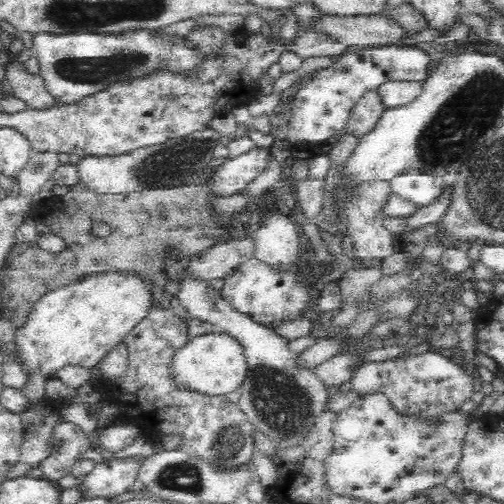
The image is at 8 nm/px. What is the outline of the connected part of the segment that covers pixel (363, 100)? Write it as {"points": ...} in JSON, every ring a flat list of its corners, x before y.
{"points":[[377,90,365,92,354,106,343,134,353,136,359,141,372,132,384,110]]}

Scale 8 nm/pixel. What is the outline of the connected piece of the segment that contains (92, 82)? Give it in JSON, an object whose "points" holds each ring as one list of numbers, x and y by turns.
{"points":[[78,30,74,33,33,34,33,56,40,64,40,75,48,93,56,101,72,104,106,88,117,80,149,73,162,65,170,71,193,71,201,55,188,50,180,36,157,36,155,31,138,30,124,34,94,34]]}

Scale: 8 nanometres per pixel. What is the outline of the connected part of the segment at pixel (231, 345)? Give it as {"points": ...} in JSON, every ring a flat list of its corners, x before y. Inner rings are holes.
{"points":[[215,332,190,339,184,348,176,352,171,373,181,387,210,396,225,395,242,387,247,379,248,366,242,344,232,336]]}

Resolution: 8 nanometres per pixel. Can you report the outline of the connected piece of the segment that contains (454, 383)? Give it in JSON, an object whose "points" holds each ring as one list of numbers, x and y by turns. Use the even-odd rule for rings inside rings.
{"points":[[432,349,414,356,403,354,396,359,384,363,364,363,360,366,353,374,350,382,356,394,380,391,392,401,394,410,406,415,422,415,423,417,436,417,442,411,456,411,474,394,472,378,468,377,468,374,453,363,449,357,444,357]]}

